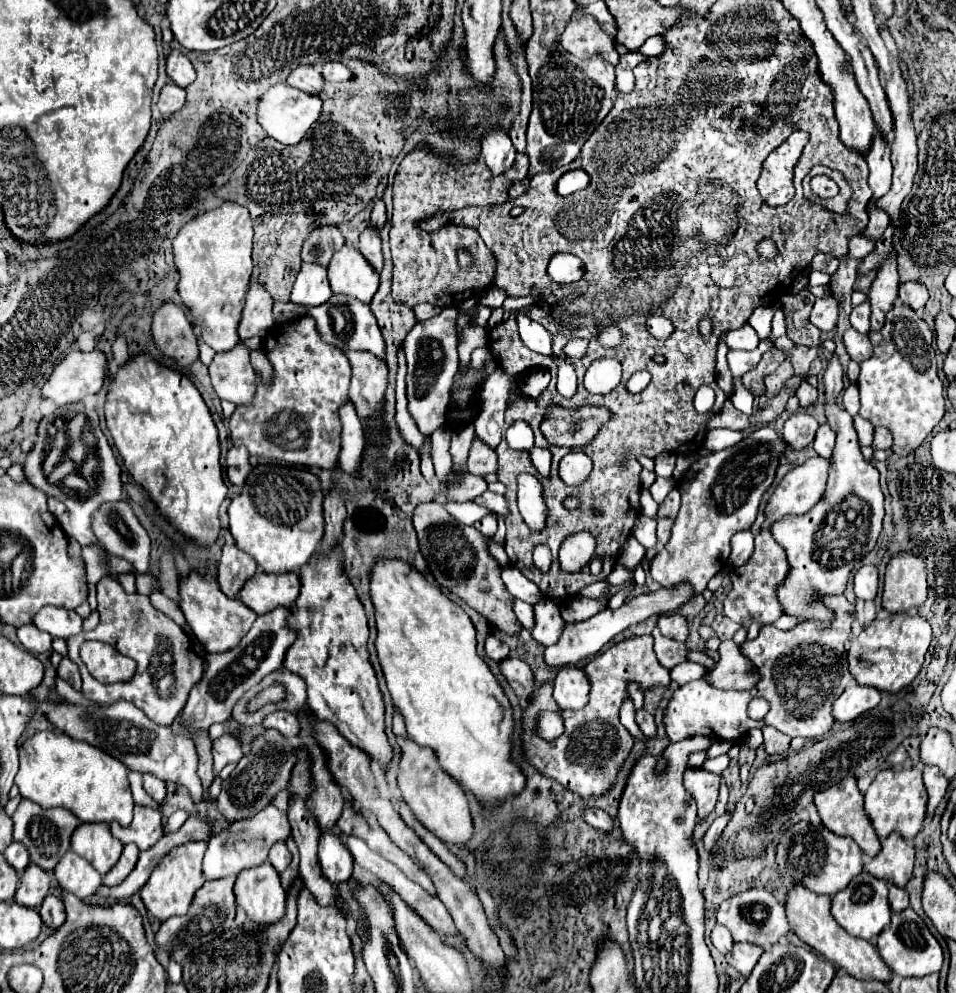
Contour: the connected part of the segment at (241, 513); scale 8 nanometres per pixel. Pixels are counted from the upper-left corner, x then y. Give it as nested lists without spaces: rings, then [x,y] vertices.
[[[263,464],[251,472],[243,492],[231,500],[229,530],[239,550],[255,558],[263,572],[297,572],[307,564],[323,534],[323,490],[319,478],[305,470]]]

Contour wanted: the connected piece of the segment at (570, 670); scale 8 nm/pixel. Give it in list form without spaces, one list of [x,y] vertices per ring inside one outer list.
[[[563,666],[555,676],[555,702],[565,710],[579,710],[589,702],[591,682],[583,668],[577,666]]]

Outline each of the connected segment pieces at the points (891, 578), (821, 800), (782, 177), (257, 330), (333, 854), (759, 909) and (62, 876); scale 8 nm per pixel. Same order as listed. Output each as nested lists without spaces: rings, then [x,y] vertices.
[[[901,552],[891,558],[883,582],[883,608],[889,614],[909,612],[927,600],[925,566],[919,556]]]
[[[847,776],[843,778],[839,784],[815,794],[815,806],[819,810],[819,816],[821,816],[821,822],[827,830],[831,830],[833,834],[837,836],[851,836],[859,848],[867,854],[867,856],[877,856],[879,850],[881,850],[881,842],[875,834],[875,828],[871,824],[871,818],[865,814],[863,810],[863,794],[857,790],[857,782],[853,776]]]
[[[797,130],[763,162],[763,170],[757,180],[757,190],[769,206],[785,206],[795,196],[793,168],[807,142],[809,134]]]
[[[255,280],[249,288],[247,304],[243,310],[241,324],[239,324],[241,340],[253,338],[253,336],[259,336],[259,338],[267,336],[267,330],[271,330],[271,326],[273,326],[271,304],[273,304],[271,294],[263,288],[263,284],[259,280]]]
[[[325,830],[319,838],[319,866],[323,876],[331,884],[341,884],[351,878],[351,854],[347,854],[347,848],[343,846],[341,838],[335,836],[331,830]]]
[[[751,888],[747,892],[741,892],[725,900],[717,912],[717,922],[731,930],[735,942],[757,944],[765,950],[769,950],[779,938],[783,938],[789,932],[789,922],[785,918],[783,904],[771,892],[761,890],[761,888]]]
[[[67,852],[59,860],[59,866],[55,866],[55,878],[63,890],[75,894],[81,900],[93,896],[101,886],[101,876],[97,870],[75,852]]]

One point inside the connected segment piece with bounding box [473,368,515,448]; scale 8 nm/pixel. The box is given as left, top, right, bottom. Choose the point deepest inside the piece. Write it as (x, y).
(488, 425)

